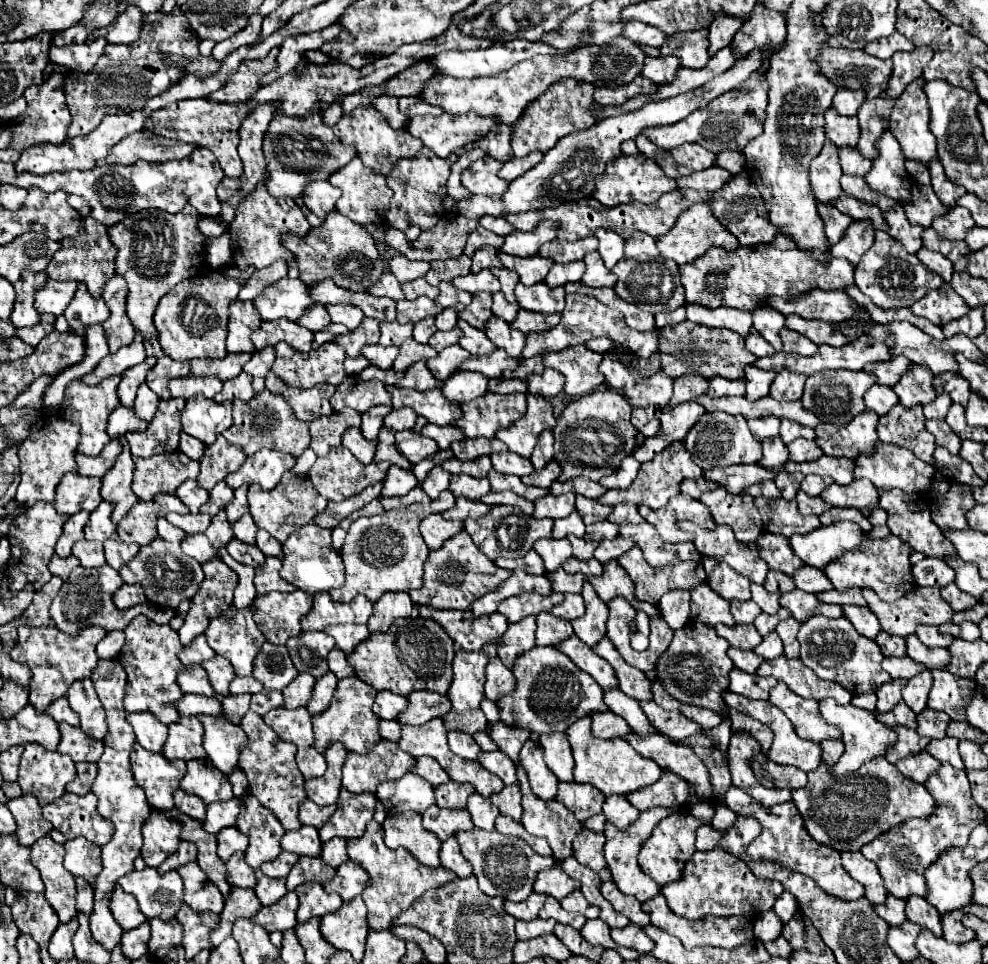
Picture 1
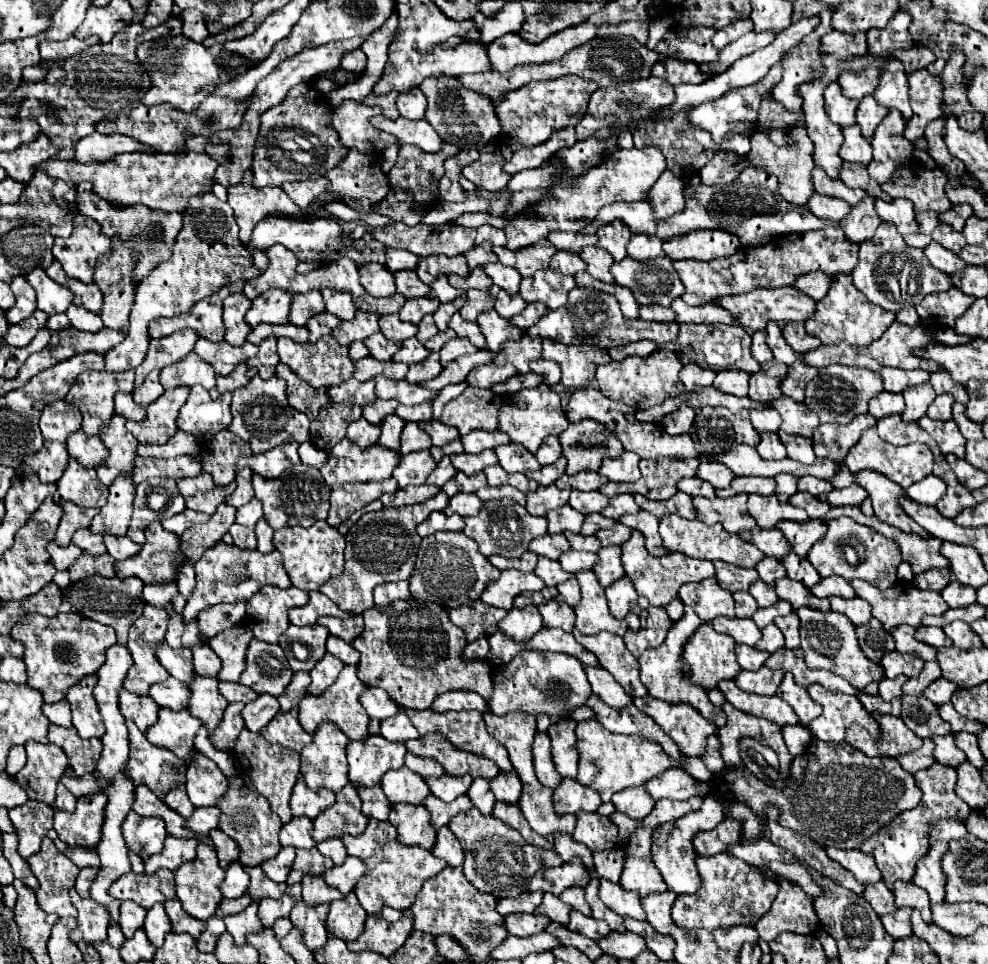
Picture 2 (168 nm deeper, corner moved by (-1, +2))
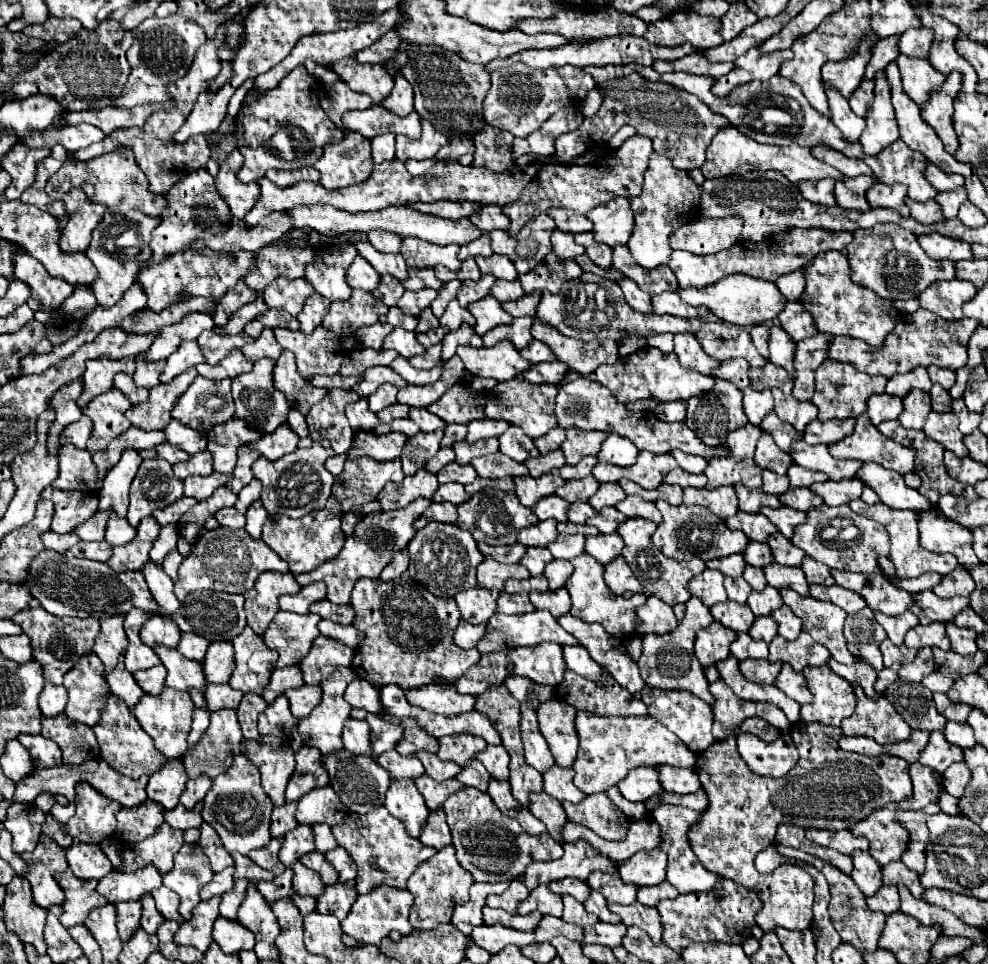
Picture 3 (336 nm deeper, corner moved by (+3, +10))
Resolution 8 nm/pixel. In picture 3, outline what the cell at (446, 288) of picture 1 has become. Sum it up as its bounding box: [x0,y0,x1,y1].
[404,268,442,290]

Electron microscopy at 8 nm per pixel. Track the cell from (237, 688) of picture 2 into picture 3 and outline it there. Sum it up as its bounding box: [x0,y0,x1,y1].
[206,684,242,710]

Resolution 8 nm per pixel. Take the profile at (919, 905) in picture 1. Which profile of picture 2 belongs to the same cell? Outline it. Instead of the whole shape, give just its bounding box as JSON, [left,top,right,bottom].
[892,882,932,922]

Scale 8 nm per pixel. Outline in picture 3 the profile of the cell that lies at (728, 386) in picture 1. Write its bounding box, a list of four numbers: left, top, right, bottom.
[714,358,750,390]

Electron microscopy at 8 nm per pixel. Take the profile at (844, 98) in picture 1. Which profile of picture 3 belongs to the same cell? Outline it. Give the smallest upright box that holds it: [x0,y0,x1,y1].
[862,36,898,80]

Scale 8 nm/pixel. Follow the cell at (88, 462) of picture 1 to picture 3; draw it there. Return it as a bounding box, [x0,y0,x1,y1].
[60,416,92,448]

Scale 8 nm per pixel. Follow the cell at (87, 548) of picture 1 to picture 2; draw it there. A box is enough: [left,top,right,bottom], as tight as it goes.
[72,528,106,556]

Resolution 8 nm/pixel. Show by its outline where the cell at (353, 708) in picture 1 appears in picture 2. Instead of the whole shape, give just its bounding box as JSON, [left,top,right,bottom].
[298,666,368,740]

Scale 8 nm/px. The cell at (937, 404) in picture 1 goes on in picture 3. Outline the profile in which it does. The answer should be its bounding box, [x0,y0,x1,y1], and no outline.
[930,384,952,412]

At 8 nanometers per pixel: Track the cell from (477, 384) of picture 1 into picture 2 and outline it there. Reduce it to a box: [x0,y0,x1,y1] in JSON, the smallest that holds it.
[466,362,518,388]

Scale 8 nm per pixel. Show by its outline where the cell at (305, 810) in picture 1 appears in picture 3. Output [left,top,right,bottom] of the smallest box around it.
[286,746,328,802]

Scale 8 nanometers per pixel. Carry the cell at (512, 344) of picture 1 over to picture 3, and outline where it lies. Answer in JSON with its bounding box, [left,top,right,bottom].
[468,296,512,336]

